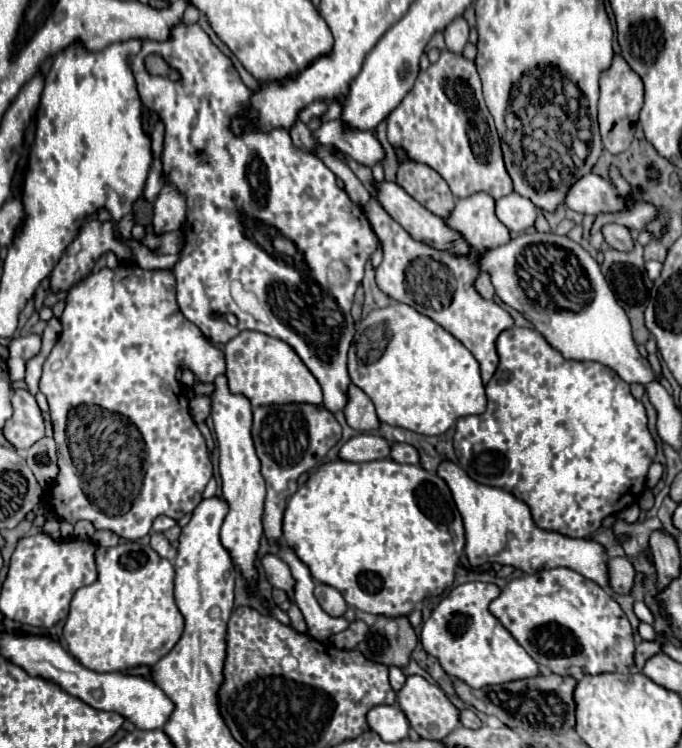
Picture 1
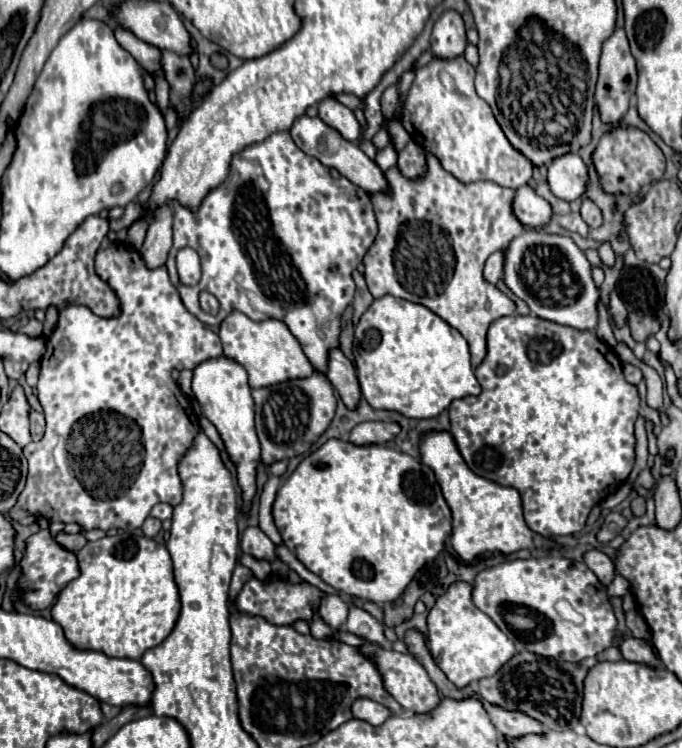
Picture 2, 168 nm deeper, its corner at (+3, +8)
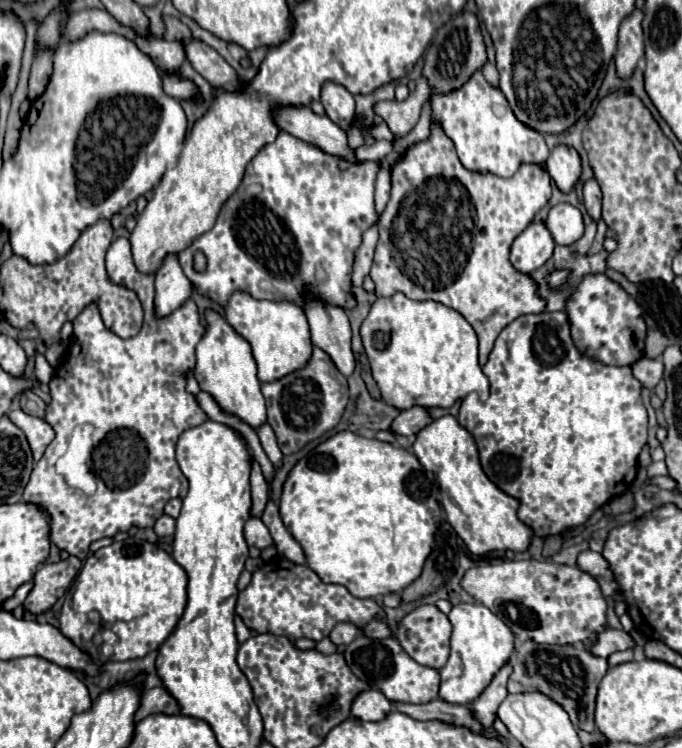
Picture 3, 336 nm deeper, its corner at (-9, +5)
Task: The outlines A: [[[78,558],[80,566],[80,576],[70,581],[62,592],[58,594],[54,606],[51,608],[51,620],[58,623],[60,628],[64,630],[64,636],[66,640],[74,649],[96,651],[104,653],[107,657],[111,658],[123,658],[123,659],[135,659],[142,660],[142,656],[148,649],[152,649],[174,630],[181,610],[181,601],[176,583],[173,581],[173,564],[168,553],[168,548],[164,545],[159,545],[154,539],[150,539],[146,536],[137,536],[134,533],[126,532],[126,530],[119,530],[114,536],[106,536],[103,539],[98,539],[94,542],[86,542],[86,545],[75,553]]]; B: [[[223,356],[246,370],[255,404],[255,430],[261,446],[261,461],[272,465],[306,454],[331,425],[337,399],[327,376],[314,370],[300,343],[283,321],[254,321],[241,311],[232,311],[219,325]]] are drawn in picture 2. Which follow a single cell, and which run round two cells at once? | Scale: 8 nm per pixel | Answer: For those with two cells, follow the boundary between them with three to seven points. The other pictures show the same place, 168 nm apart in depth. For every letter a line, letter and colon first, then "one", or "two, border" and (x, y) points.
A: one
B: two, border (314, 370), (309, 376), (304, 378), (285, 380), (277, 384), (251, 390)

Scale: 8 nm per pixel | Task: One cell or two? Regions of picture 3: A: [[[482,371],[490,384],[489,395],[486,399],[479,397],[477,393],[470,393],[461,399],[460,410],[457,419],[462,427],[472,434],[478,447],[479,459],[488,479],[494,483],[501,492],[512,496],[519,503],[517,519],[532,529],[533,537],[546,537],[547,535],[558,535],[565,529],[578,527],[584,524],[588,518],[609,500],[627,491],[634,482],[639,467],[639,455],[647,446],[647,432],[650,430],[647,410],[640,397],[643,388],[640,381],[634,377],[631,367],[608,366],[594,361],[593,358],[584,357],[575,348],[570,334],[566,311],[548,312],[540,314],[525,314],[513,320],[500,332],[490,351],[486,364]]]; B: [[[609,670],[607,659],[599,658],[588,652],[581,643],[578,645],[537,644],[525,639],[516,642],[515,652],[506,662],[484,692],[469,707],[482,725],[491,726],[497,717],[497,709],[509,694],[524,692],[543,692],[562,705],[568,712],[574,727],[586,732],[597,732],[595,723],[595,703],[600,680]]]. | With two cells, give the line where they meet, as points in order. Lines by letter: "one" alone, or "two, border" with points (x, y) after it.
A: one
B: two, border (510, 660), (512, 670), (506, 682), (506, 689), (509, 692)

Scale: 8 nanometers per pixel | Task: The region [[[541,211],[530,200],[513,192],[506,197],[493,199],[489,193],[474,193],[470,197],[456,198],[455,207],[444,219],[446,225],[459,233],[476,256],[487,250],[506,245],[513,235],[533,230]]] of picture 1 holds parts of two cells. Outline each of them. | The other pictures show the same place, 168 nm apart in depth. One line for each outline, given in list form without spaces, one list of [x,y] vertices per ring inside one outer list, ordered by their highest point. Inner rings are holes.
[[[474,193],[470,197],[456,198],[455,207],[444,219],[446,225],[459,233],[476,256],[487,250],[506,245],[513,237],[496,216],[496,199],[489,193]]]
[[[513,192],[496,199],[496,216],[513,235],[533,230],[541,211],[530,200]]]

